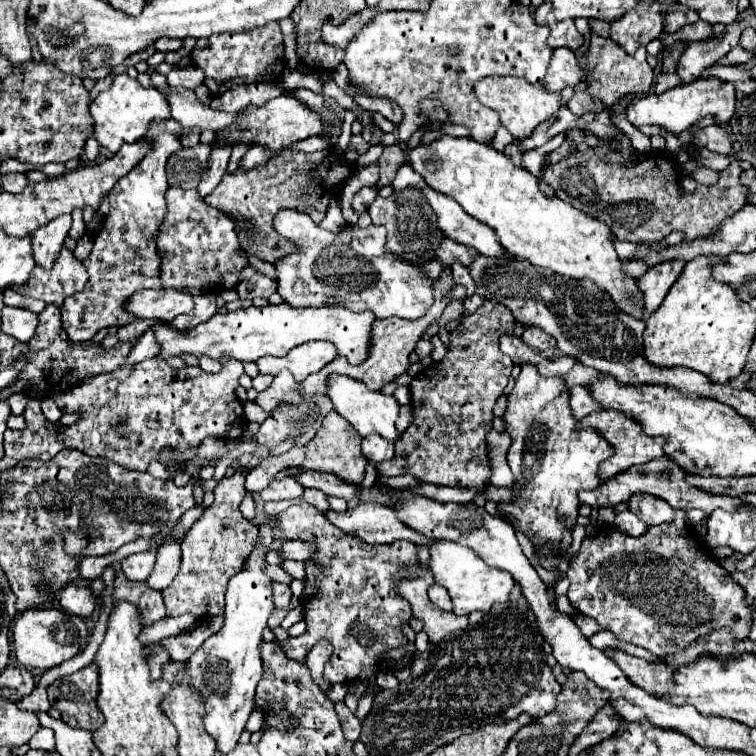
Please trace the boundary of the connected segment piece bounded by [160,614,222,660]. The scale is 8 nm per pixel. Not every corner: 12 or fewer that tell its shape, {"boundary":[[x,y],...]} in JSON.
{"boundary":[[222,614],[160,644],[172,660],[188,660],[222,626]]}

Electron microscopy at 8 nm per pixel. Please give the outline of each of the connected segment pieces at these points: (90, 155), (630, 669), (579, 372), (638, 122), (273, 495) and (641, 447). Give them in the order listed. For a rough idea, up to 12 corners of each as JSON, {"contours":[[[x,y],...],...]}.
{"contours":[[[92,133],[84,145],[82,166],[100,155],[100,145]],[[616,648],[614,658],[634,686],[668,692],[676,686],[666,664],[630,656]],[[576,364],[566,376],[568,386],[586,386],[598,372]],[[718,78],[648,94],[628,106],[634,126],[680,136],[712,116],[734,114],[736,90]],[[296,478],[274,480],[260,492],[264,502],[300,498],[304,486]],[[592,412],[576,430],[600,432],[612,458],[600,464],[602,482],[664,456],[664,438],[650,438],[630,416]]]}

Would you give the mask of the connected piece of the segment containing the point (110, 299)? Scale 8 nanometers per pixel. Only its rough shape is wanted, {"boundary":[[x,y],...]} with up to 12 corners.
{"boundary":[[172,118],[152,122],[148,154],[108,194],[110,214],[66,298],[62,328],[88,342],[132,322],[130,294],[162,288],[156,236]]}

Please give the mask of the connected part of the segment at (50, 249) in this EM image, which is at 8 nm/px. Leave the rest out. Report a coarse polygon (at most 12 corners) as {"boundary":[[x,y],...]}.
{"boundary":[[70,216],[30,234],[36,266],[52,268],[68,236]]}

